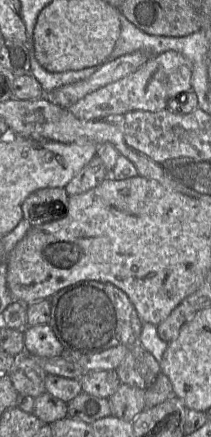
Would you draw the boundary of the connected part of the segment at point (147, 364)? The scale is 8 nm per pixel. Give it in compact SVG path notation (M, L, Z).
M137 344L130 348L115 372L121 384L146 390L154 383L161 368L154 356Z

